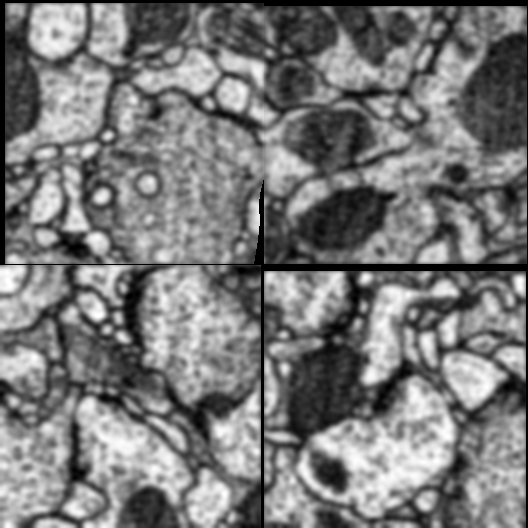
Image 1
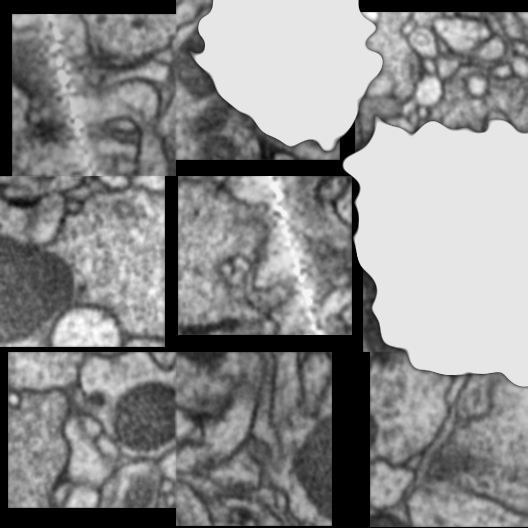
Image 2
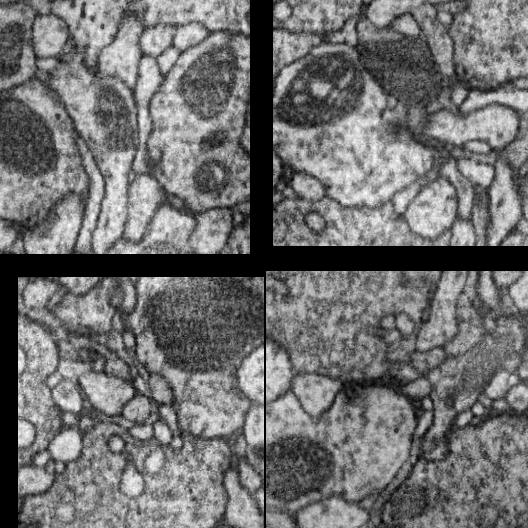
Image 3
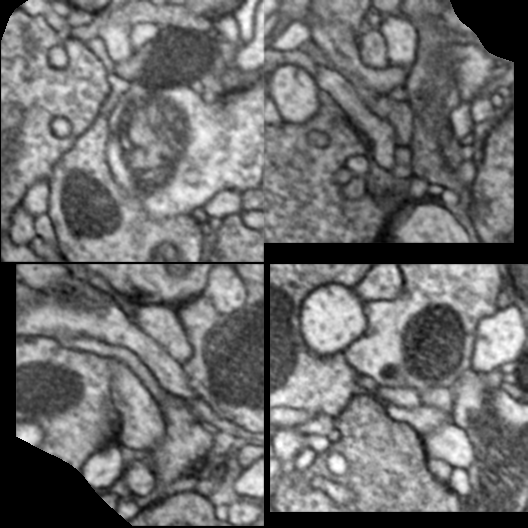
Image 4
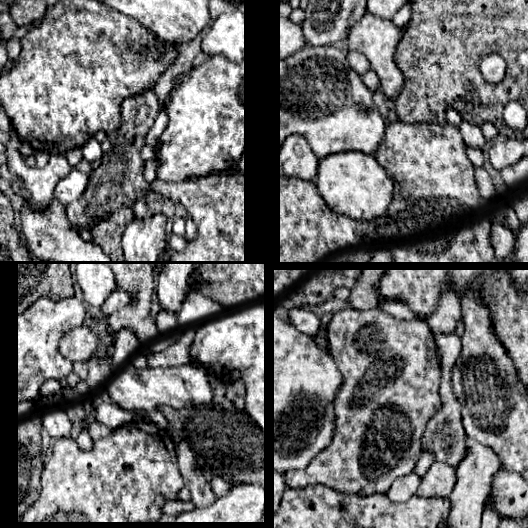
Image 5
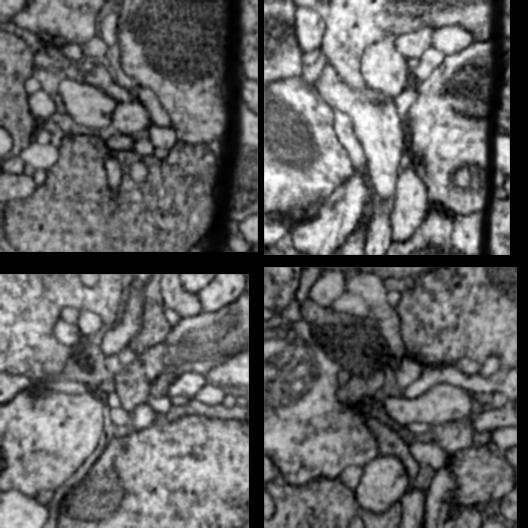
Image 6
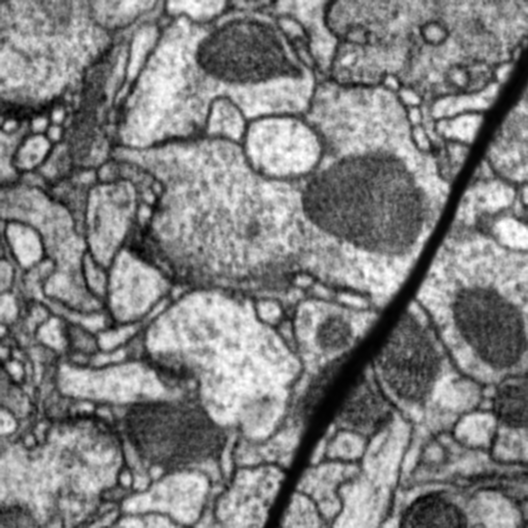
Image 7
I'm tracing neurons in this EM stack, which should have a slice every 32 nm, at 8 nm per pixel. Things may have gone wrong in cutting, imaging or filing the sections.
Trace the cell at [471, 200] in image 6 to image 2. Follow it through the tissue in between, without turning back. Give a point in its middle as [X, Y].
[199, 131]

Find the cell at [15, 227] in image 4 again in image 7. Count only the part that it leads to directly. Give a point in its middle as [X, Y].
[349, 445]

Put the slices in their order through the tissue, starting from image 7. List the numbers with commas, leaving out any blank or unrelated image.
7, 1, 5, 2, 3, 4, 6

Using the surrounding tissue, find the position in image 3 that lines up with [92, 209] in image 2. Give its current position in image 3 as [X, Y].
[283, 217]

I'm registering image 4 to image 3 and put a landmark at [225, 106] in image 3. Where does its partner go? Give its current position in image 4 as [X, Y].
[115, 204]

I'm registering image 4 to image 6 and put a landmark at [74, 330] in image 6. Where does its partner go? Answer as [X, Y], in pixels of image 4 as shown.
[355, 183]

